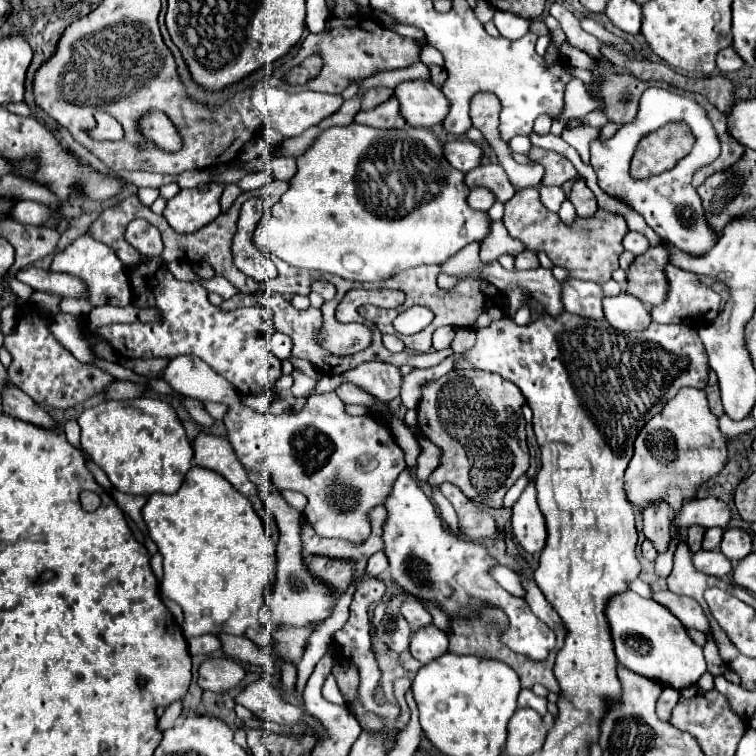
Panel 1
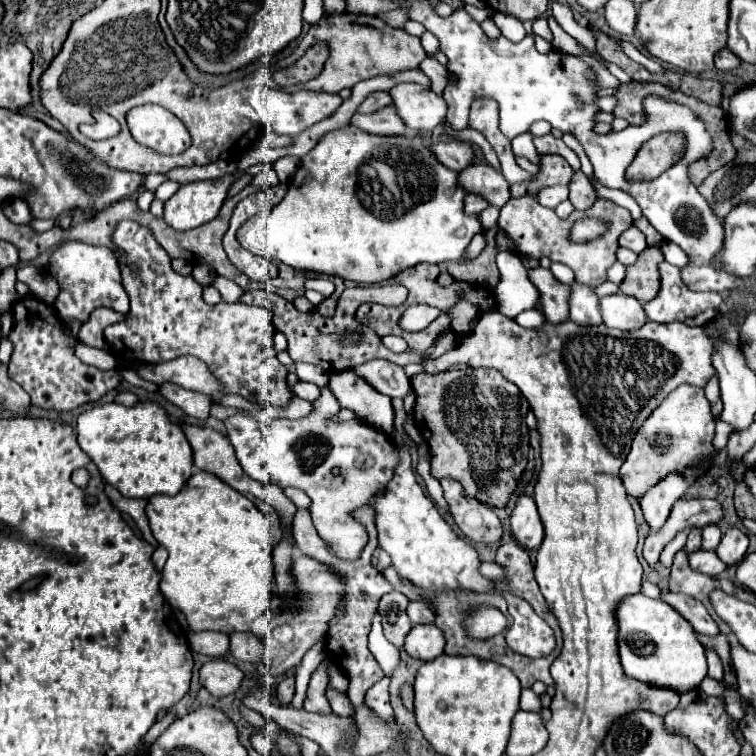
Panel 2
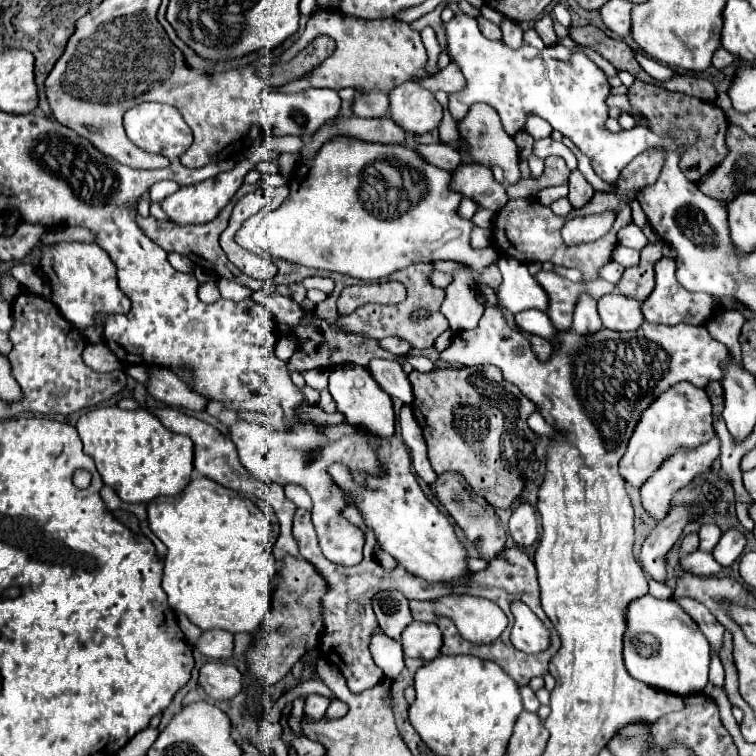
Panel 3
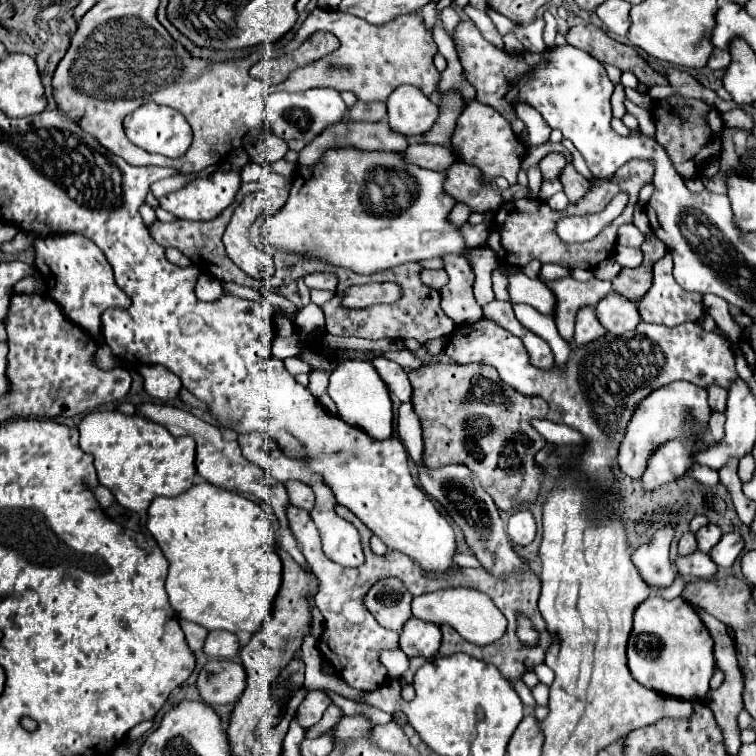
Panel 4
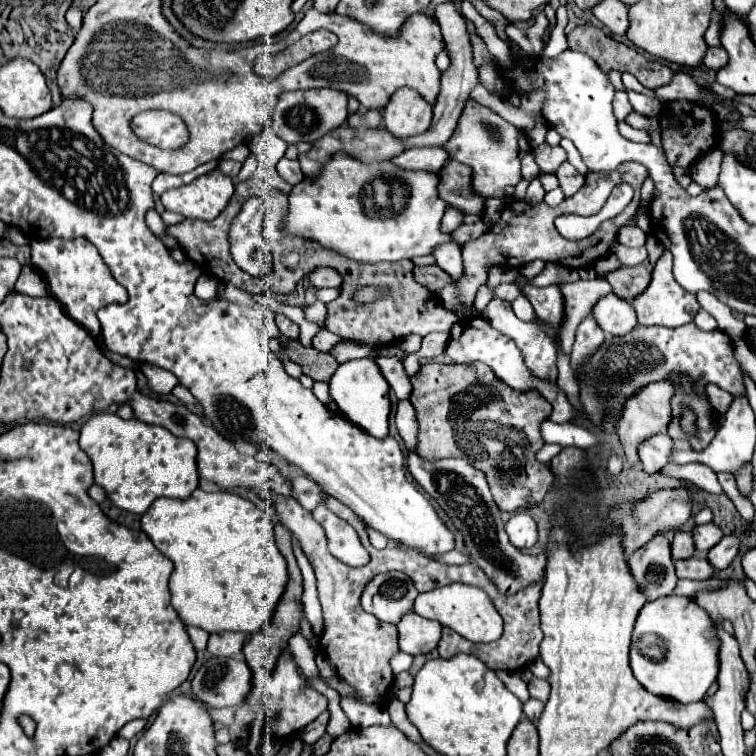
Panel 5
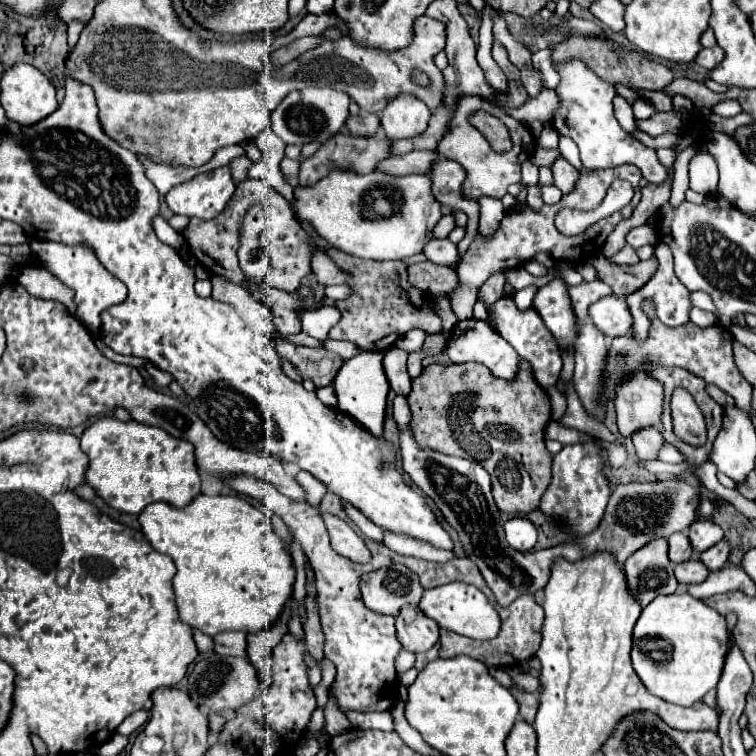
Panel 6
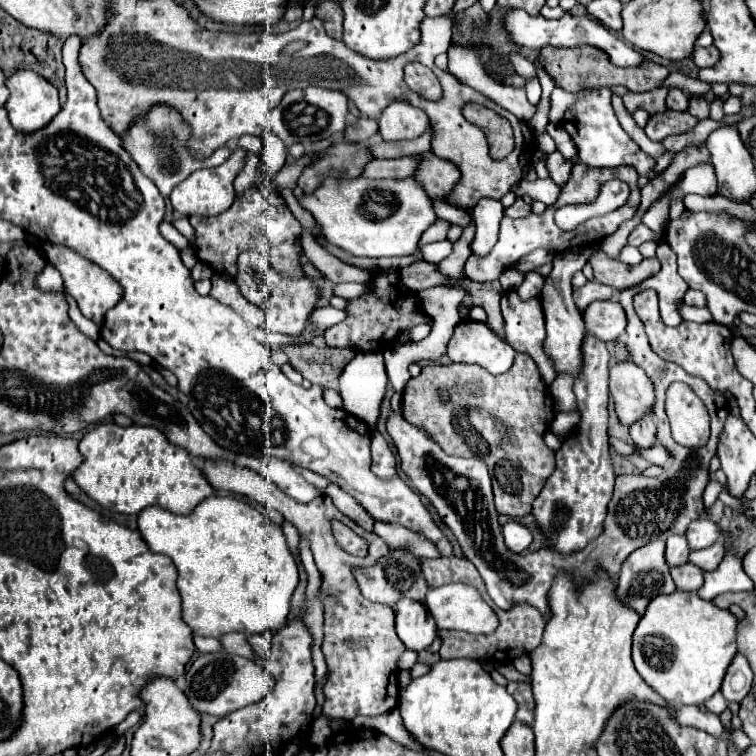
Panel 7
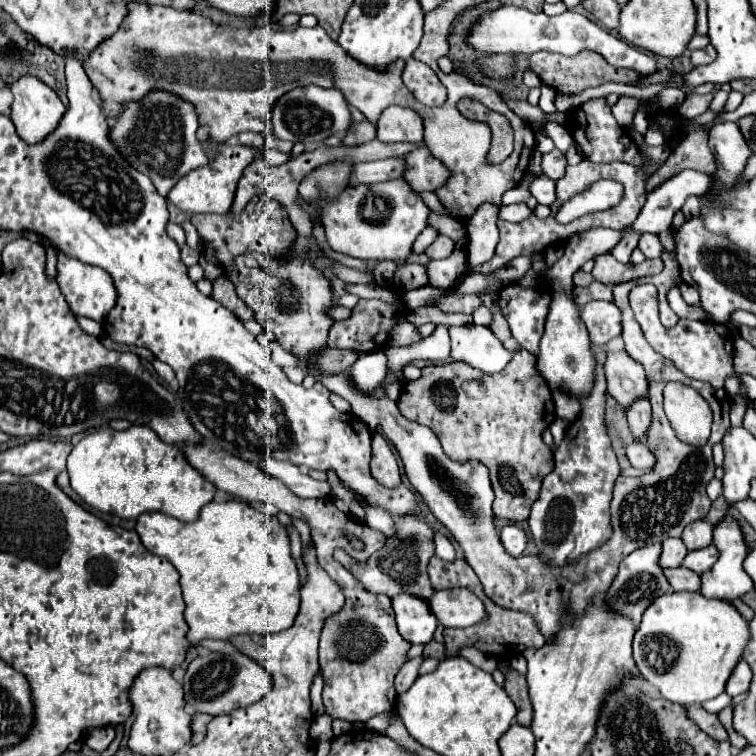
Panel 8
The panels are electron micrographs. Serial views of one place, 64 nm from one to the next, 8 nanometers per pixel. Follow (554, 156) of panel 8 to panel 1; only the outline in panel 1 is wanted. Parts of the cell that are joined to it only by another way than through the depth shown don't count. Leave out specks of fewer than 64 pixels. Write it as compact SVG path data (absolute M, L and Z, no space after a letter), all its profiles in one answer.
M580 178L580 180L576 180L576 182L572 184L570 202L572 202L574 208L576 208L576 214L582 216L582 218L588 218L588 216L592 216L592 214L598 210L596 196L594 196L592 190L586 186L584 178Z

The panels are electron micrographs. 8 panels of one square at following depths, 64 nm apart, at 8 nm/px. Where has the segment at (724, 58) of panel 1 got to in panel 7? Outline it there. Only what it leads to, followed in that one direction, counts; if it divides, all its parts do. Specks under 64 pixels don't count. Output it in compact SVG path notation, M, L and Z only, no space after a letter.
M714 46L708 48L694 48L692 52L692 60L698 68L706 68L706 66L714 66L720 58L720 52Z

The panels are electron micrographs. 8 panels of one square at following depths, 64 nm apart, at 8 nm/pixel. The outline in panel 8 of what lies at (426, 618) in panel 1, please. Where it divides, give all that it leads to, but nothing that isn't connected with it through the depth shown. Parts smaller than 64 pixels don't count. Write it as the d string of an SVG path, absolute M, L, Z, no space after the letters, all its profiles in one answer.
M440 590L428 604L446 628L468 628L486 618L482 602L470 590Z

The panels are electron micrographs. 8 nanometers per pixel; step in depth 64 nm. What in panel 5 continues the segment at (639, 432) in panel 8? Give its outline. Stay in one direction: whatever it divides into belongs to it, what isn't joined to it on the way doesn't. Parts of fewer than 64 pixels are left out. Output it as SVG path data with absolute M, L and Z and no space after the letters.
M654 434L638 444L638 454L642 462L642 470L660 472L664 464L668 464L668 454L672 450L672 440L668 434Z

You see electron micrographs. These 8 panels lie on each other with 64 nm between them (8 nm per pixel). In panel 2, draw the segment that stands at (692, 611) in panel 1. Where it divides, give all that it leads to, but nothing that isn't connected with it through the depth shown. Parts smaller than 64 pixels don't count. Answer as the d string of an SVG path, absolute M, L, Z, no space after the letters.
M672 592L662 594L662 600L668 602L674 610L678 610L682 616L686 616L686 620L692 622L692 626L698 634L706 634L706 636L720 634L718 624L712 620L712 616L702 606L702 602L686 596L686 594L672 594Z

